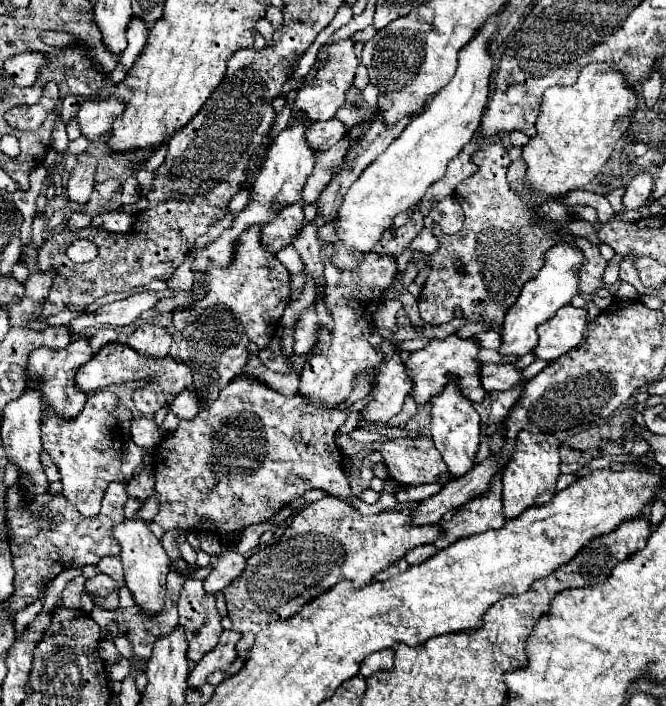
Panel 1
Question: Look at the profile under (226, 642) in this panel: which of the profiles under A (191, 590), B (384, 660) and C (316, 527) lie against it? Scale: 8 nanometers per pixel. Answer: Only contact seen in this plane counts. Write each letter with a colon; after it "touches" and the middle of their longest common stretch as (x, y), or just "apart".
A: touches (216, 645)
B: apart
C: touches (236, 641)

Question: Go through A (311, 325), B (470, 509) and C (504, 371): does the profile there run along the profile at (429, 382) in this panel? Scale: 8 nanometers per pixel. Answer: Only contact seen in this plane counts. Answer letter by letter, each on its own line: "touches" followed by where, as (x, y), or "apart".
A: apart
B: apart
C: touches (479, 380)

